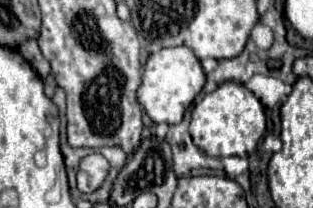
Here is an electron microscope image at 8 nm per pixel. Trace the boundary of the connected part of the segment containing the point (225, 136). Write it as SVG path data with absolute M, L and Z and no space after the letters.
M227 81L195 103L189 133L193 143L211 157L247 157L251 151L255 151L265 133L265 111L261 101L243 83Z

